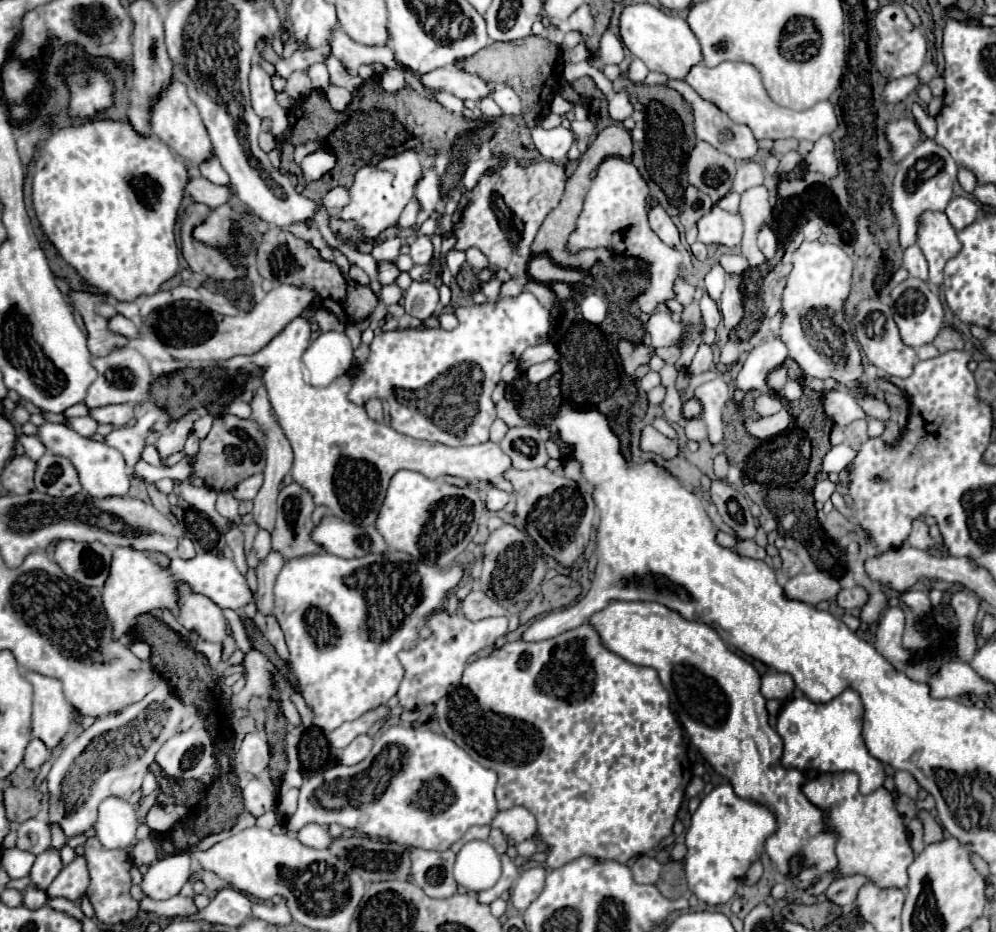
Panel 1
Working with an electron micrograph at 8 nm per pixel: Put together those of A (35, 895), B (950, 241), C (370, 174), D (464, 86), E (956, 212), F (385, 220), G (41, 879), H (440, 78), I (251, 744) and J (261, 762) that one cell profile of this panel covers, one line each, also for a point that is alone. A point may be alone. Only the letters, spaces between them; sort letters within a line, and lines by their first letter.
A
B
C F
D H
E
G
I J

